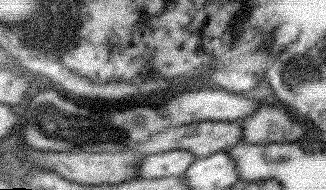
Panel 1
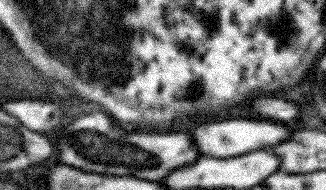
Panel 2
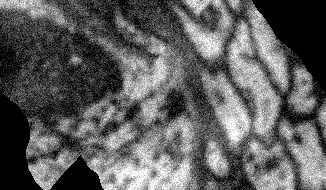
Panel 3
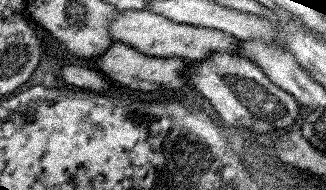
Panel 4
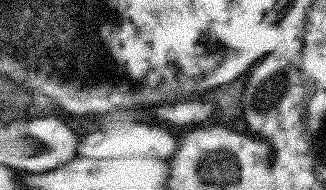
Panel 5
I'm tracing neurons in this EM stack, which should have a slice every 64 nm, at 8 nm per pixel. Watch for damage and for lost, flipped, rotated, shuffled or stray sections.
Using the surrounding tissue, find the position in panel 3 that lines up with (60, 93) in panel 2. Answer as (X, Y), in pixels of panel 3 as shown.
(88, 13)

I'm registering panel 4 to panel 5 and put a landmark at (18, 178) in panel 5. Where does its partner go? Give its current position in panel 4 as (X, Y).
(278, 72)

